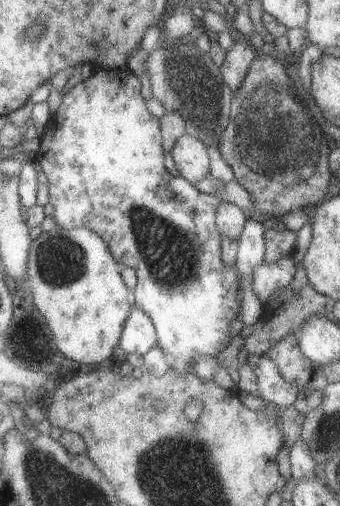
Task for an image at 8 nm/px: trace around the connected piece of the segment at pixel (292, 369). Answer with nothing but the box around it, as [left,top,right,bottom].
[261,333,315,389]

